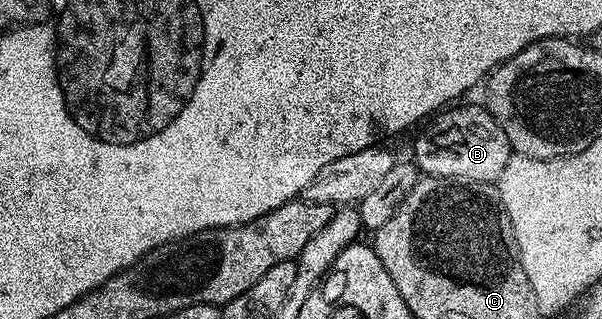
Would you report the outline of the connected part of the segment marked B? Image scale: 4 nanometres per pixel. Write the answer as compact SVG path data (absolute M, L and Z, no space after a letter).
M475 104L455 107L459 106L440 111L416 138L413 163L420 173L452 182L487 184L498 181L501 170L505 170L513 155L505 130L491 117L486 107L479 105L478 108Z

